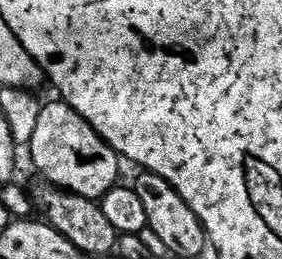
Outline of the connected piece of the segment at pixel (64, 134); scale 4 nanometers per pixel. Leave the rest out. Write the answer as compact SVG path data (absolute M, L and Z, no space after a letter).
M44 103L39 110L37 130L29 145L31 160L46 183L63 188L96 202L102 201L110 188L116 187L121 157L114 152L68 104Z

